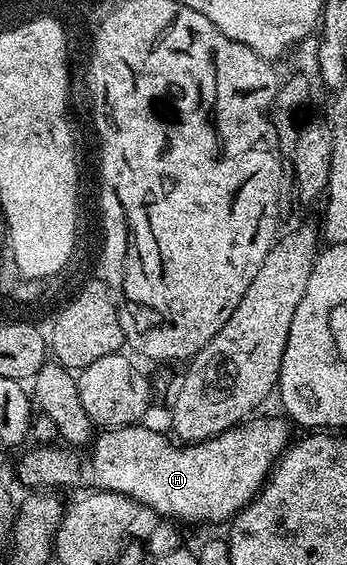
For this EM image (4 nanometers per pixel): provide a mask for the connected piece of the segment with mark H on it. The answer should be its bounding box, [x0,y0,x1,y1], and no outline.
[19,416,289,522]

